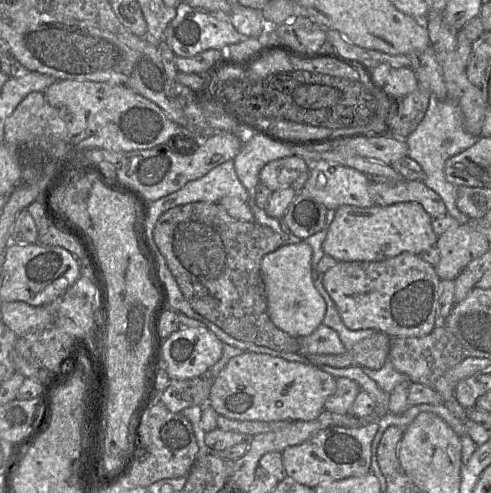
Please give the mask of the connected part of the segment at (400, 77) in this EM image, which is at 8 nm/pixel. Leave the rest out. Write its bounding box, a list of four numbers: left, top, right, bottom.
[369,64,419,103]

